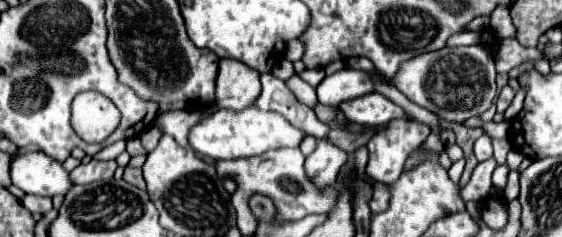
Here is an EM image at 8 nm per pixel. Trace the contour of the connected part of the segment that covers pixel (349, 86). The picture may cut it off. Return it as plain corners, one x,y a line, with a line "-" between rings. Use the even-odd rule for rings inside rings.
340,69
334,75
328,75
318,85
318,101
324,105
340,105
342,101
356,99
360,95
368,95
374,91
372,75
360,69

